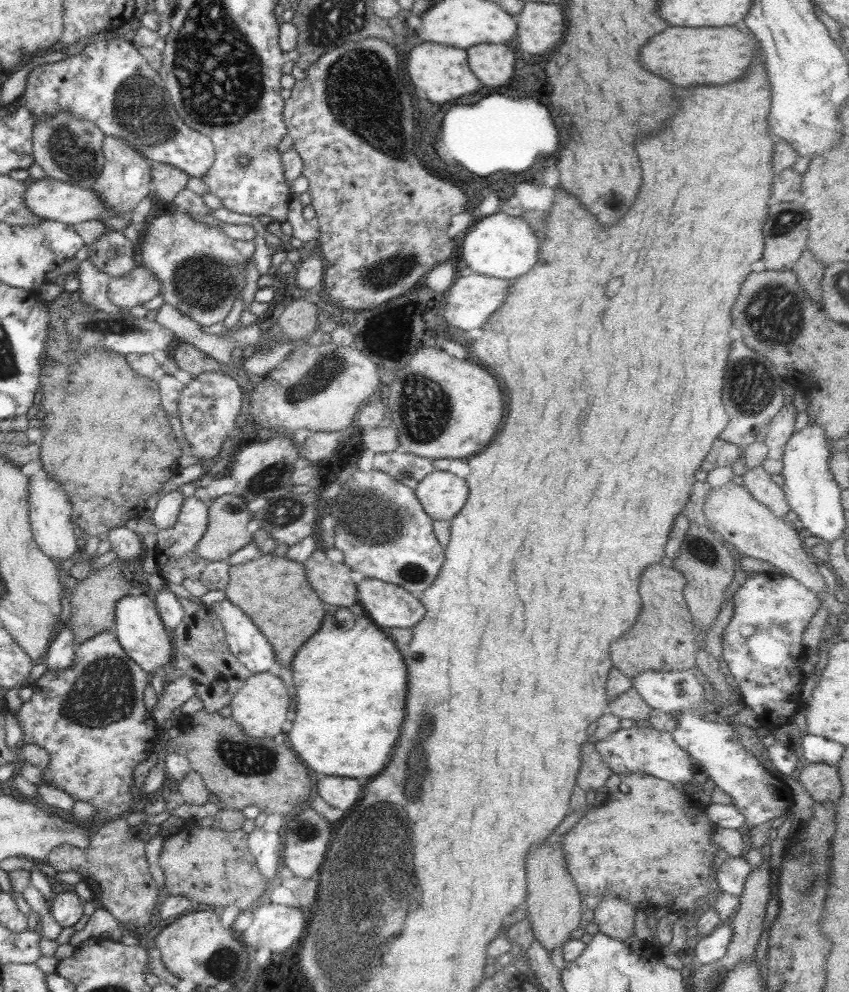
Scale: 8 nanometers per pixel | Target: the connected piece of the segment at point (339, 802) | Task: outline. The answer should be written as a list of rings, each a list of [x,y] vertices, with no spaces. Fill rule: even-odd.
[[[326,776],[316,784],[319,797],[323,798],[328,806],[338,810],[348,810],[350,806],[354,806],[354,802],[358,802],[362,797],[363,787],[363,782],[356,778],[336,776]]]

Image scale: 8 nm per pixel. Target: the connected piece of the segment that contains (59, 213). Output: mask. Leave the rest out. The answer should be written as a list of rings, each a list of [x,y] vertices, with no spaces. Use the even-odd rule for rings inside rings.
[[[44,177],[40,180],[37,180],[35,183],[32,183],[23,194],[25,205],[36,215],[40,218],[51,220],[51,221],[58,221],[63,222],[67,225],[75,225],[79,222],[86,222],[87,220],[98,220],[99,216],[108,212],[110,215],[113,214],[114,211],[111,206],[105,204],[105,202],[99,197],[94,190],[91,188],[84,188],[82,186],[74,186],[72,184],[68,184],[67,182],[62,182],[56,180],[52,177]]]

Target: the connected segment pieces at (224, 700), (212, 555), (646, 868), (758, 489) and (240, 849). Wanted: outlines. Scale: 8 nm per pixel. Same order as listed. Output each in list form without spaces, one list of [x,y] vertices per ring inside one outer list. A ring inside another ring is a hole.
[[[177,596],[177,599],[184,607],[184,617],[182,618],[182,623],[171,634],[174,654],[170,669],[175,673],[185,674],[190,680],[194,681],[195,695],[202,700],[204,710],[207,710],[210,714],[219,712],[221,708],[231,703],[232,697],[237,690],[244,686],[251,672],[230,652],[224,627],[222,627],[216,611],[212,607],[180,596]]]
[[[225,494],[213,498],[213,503],[209,507],[208,526],[204,536],[198,541],[195,551],[198,556],[205,558],[209,562],[218,560],[228,560],[234,552],[248,546],[253,541],[253,535],[246,530],[246,525],[251,520],[251,513],[248,511],[246,501],[242,495]]]
[[[634,773],[634,774],[614,774],[606,781],[608,788],[608,797],[603,804],[594,806],[584,817],[575,825],[570,832],[566,833],[561,847],[564,850],[565,861],[567,864],[568,873],[571,875],[573,882],[578,889],[583,904],[594,910],[599,907],[601,900],[608,895],[614,895],[628,901],[636,910],[638,903],[644,904],[646,910],[659,906],[668,906],[671,912],[680,912],[683,910],[694,910],[699,898],[708,899],[707,896],[715,891],[721,895],[723,892],[718,885],[718,872],[714,874],[712,870],[712,861],[720,850],[716,845],[712,844],[712,833],[715,827],[710,822],[706,822],[706,818],[696,818],[692,816],[692,808],[690,808],[691,800],[686,798],[686,793],[677,789],[671,782],[662,780],[661,778],[653,777],[651,774]]]
[[[756,466],[743,475],[742,482],[748,492],[765,504],[778,518],[784,519],[792,512],[784,489],[770,480],[763,466]]]
[[[186,821],[180,831],[164,839],[157,864],[166,877],[165,895],[185,896],[198,904],[223,907],[240,902],[239,908],[247,909],[268,892],[268,881],[258,870],[243,828],[224,831],[214,826],[202,828],[198,821]]]

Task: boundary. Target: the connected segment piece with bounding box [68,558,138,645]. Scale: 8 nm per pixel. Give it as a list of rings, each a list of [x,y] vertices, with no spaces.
[[[116,559],[112,563],[105,565],[101,569],[93,570],[84,579],[79,581],[71,593],[71,616],[69,623],[72,624],[72,634],[74,634],[75,644],[80,644],[104,631],[112,634],[116,633],[115,628],[115,606],[123,596],[130,595],[133,591],[138,591],[136,581],[129,581],[122,573],[122,567],[128,565],[135,566],[135,562]]]

